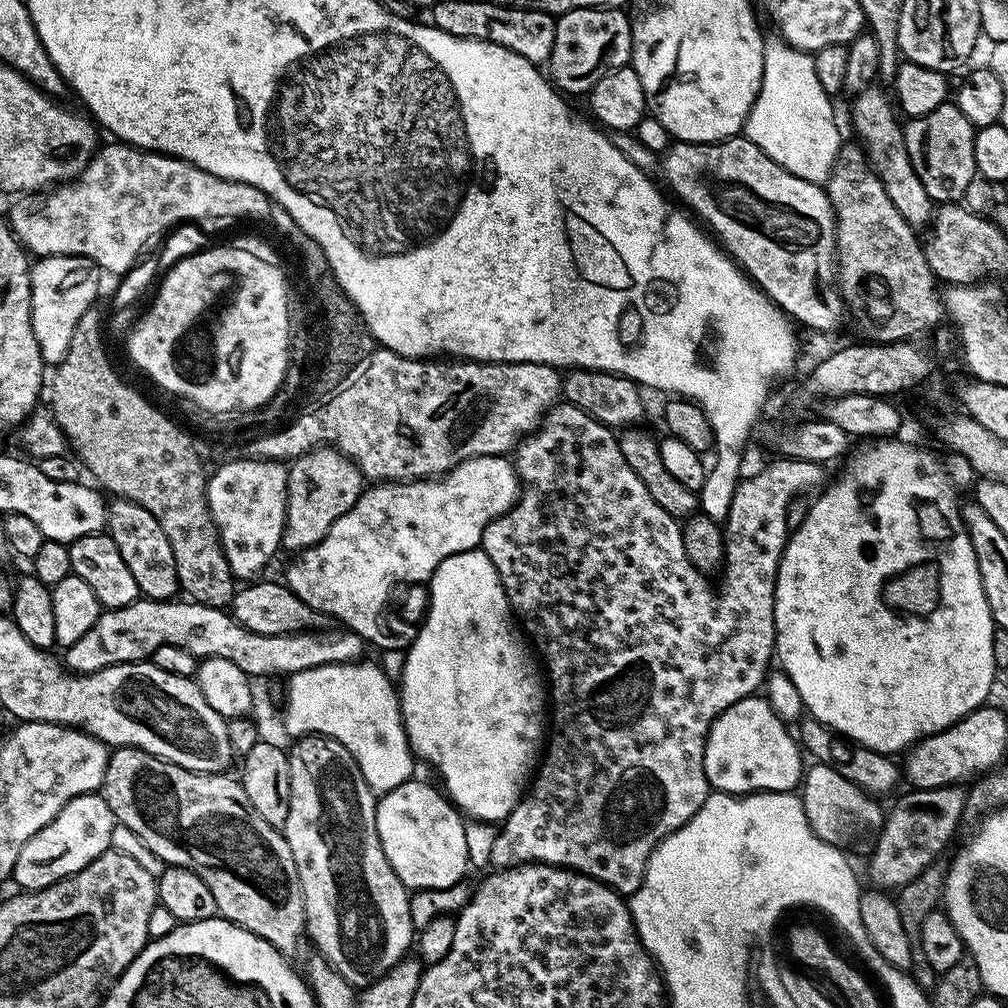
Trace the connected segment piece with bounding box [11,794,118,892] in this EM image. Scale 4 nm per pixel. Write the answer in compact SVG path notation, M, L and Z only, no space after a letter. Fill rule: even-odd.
M103 795L74 797L45 828L38 830L38 834L34 834L30 842L26 842L26 846L22 846L22 854L18 854L11 879L17 880L21 889L38 892L67 876L76 875L112 848L112 831L117 823Z

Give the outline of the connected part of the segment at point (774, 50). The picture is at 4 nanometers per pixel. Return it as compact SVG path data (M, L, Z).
M769 35L764 42L764 77L760 92L747 114L742 132L790 174L824 186L836 167L842 147L832 104L826 90L822 90L822 82L818 82L814 74L812 56L793 48L779 35Z

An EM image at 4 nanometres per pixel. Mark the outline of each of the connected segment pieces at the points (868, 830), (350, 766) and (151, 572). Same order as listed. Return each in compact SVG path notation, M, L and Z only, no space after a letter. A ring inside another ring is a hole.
M813 763L805 771L800 797L811 829L824 842L830 842L836 847L871 847L883 828L883 807L880 808L877 805L879 803L863 788L825 764Z
M315 734L299 737L293 744L296 745L290 748L288 758L288 765L290 766L290 814L286 814L286 822L282 831L290 846L290 854L294 854L294 866L298 866L298 878L302 882L306 932L309 937L312 935L312 940L316 943L315 951L336 969L338 975L348 980L349 984L353 986L367 986L372 981L386 975L395 964L405 959L409 955L408 947L411 944L413 947L414 929L410 918L410 902L408 901L410 892L398 878L398 874L394 874L394 870L382 850L376 829L377 797L366 782L358 762L354 762L350 750L346 750L346 746L342 746L328 736L317 736Z
M119 498L113 499L107 510L107 535L112 537L114 546L118 546L122 562L130 566L130 574L134 574L134 582L140 587L140 596L150 600L172 600L177 595L180 579L172 543L166 538L166 530L162 530L158 518L154 518L150 510L142 510L142 506Z

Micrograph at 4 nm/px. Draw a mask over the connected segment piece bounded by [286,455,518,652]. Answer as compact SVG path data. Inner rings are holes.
M507 455L475 456L462 461L443 478L377 483L360 495L356 505L342 514L315 546L303 549L297 555L300 557L288 568L288 589L314 611L341 620L347 631L357 632L369 645L377 644L384 652L407 649L409 637L391 636L380 625L380 615L388 604L392 588L431 581L445 558L473 551L483 541L488 523L508 511L517 499L518 477L513 461Z

